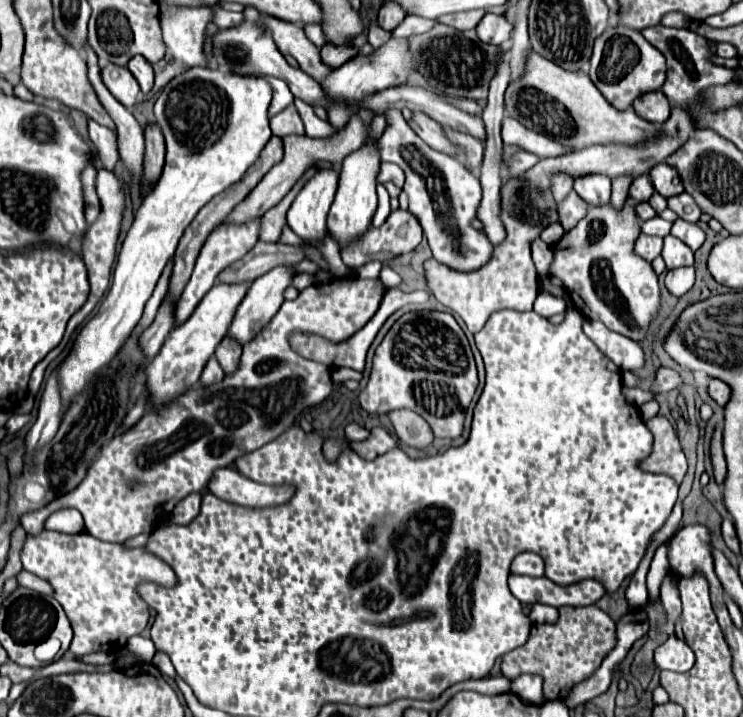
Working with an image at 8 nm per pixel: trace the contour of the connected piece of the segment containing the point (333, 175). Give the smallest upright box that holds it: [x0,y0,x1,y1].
[289,170,337,242]

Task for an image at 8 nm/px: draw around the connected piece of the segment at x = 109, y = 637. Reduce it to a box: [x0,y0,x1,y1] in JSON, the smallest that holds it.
[21,530,177,660]

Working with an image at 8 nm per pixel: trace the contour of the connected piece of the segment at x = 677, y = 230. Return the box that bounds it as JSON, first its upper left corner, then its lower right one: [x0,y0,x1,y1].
[671,218,705,250]

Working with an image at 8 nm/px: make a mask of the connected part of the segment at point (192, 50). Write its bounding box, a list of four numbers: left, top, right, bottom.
[161,8,213,66]

